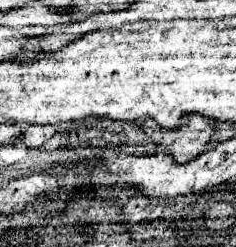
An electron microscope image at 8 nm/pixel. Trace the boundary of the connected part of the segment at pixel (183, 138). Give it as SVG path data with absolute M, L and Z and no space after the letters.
M199 114L185 115L180 129L164 130L153 119L144 123L146 135L161 143L178 163L188 163L202 154L203 146L213 134L213 120Z

